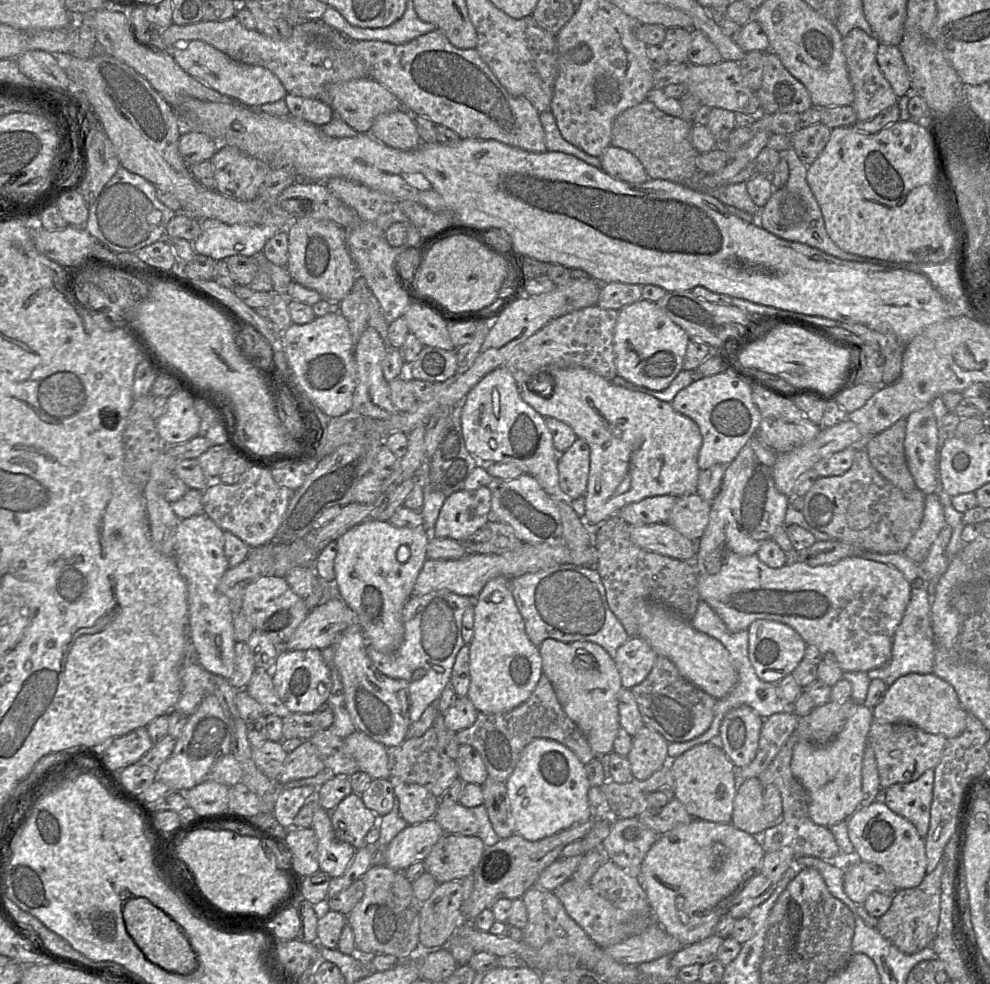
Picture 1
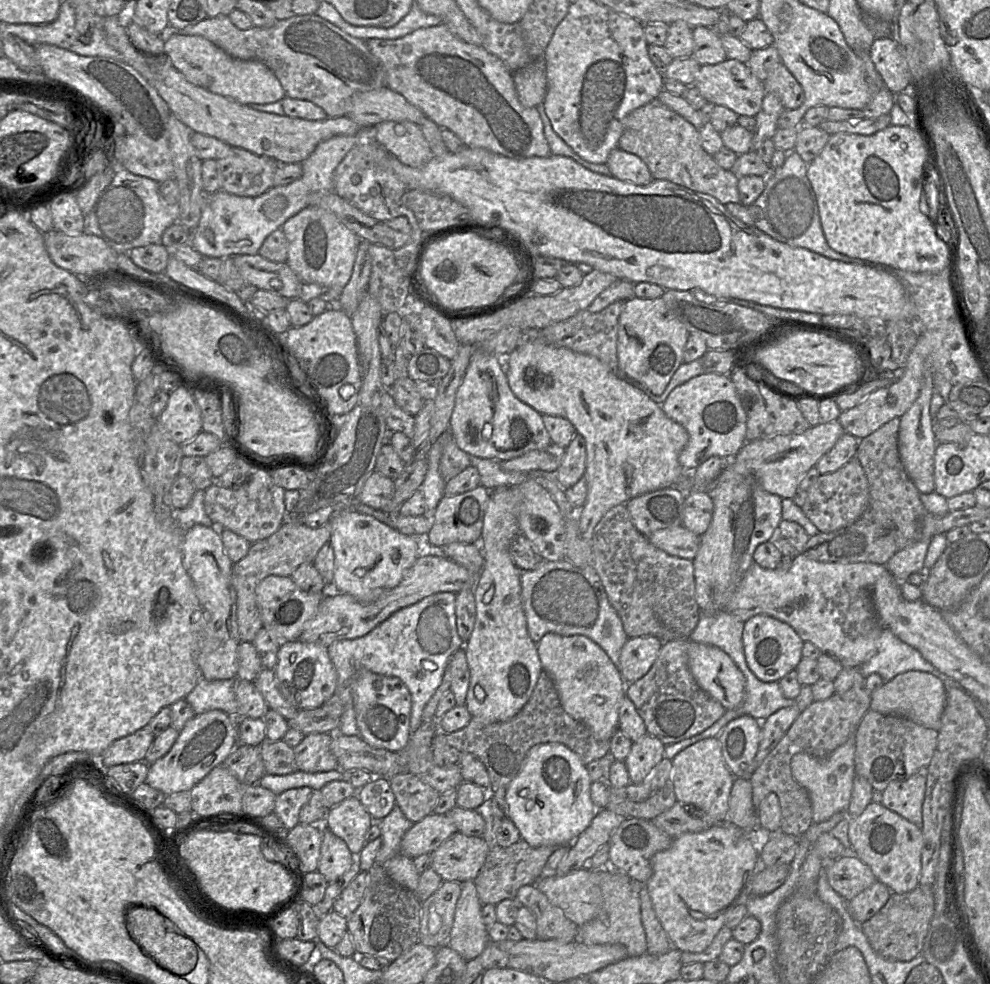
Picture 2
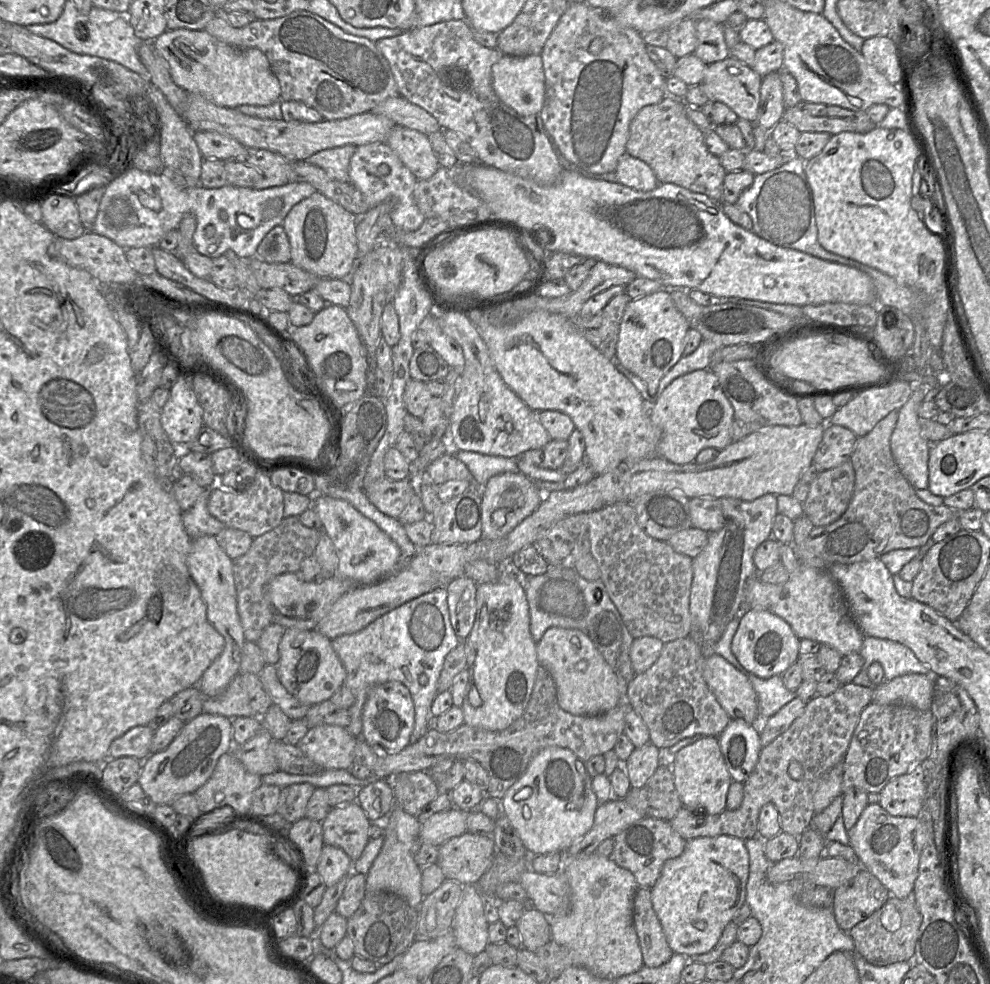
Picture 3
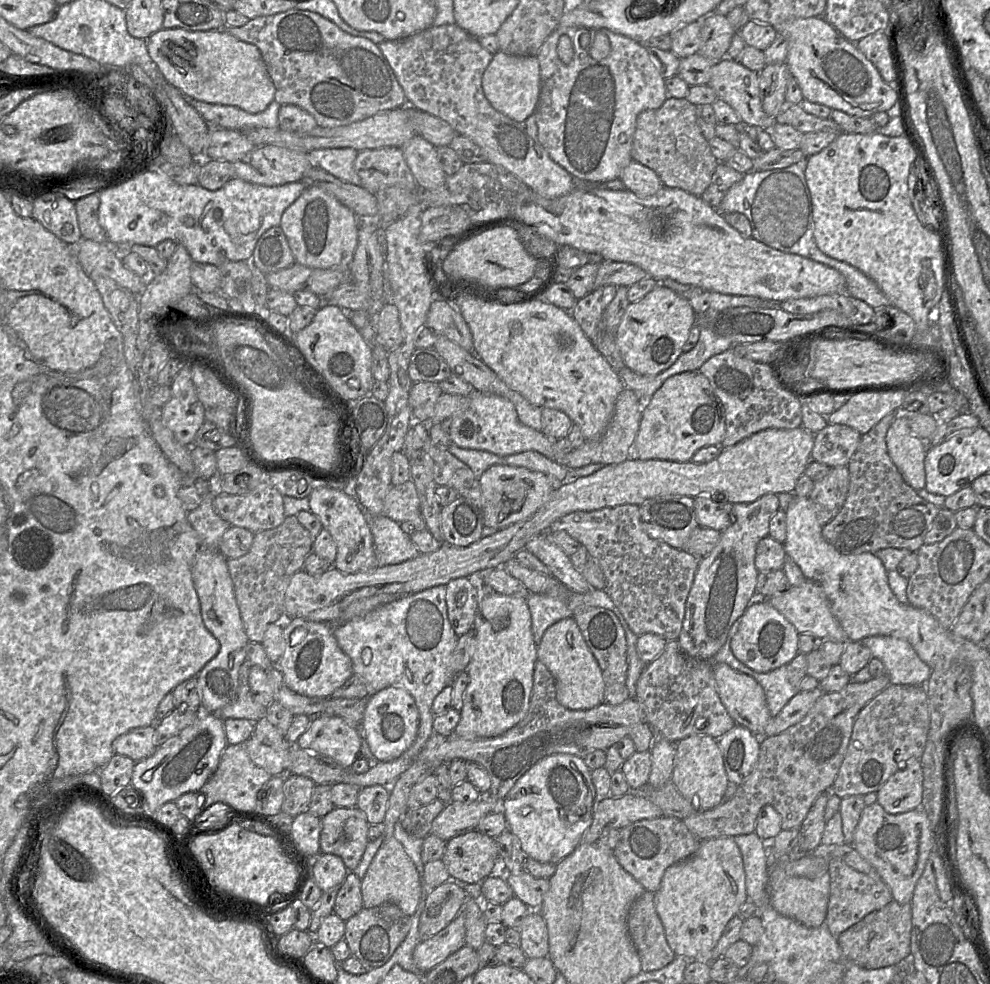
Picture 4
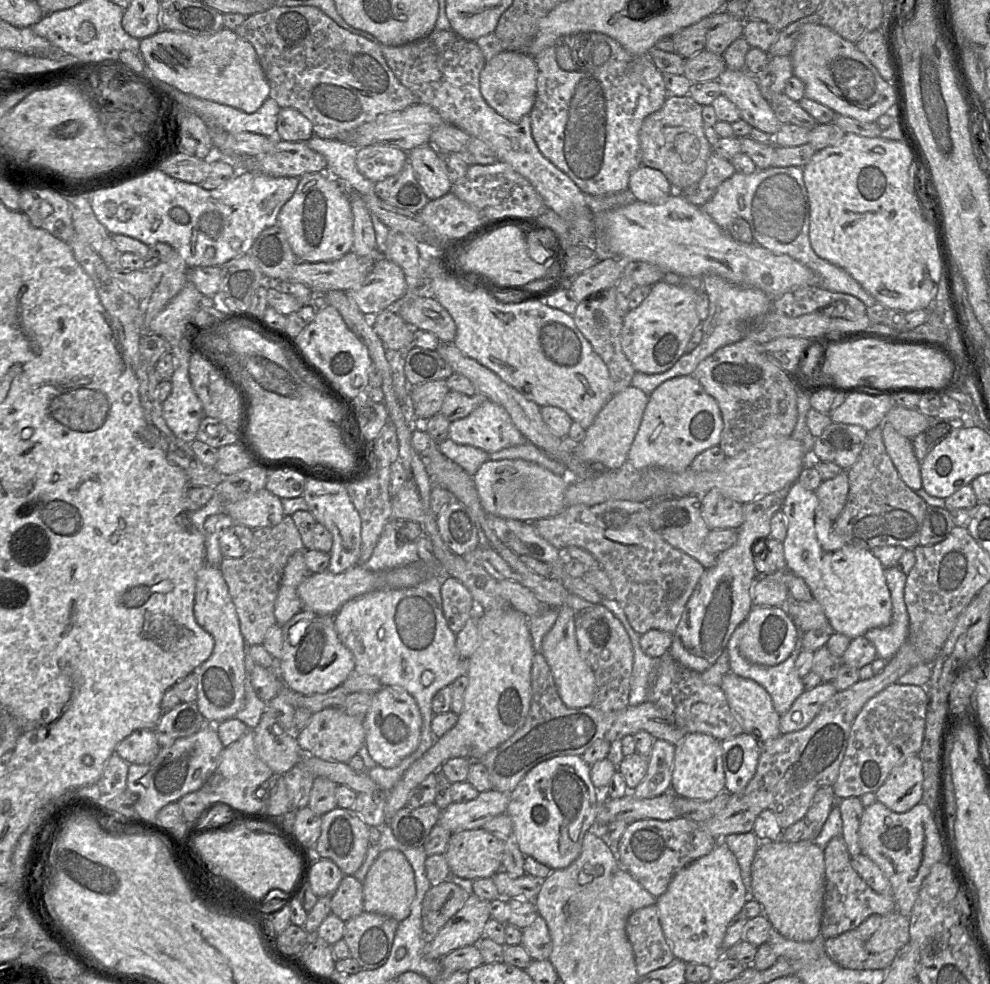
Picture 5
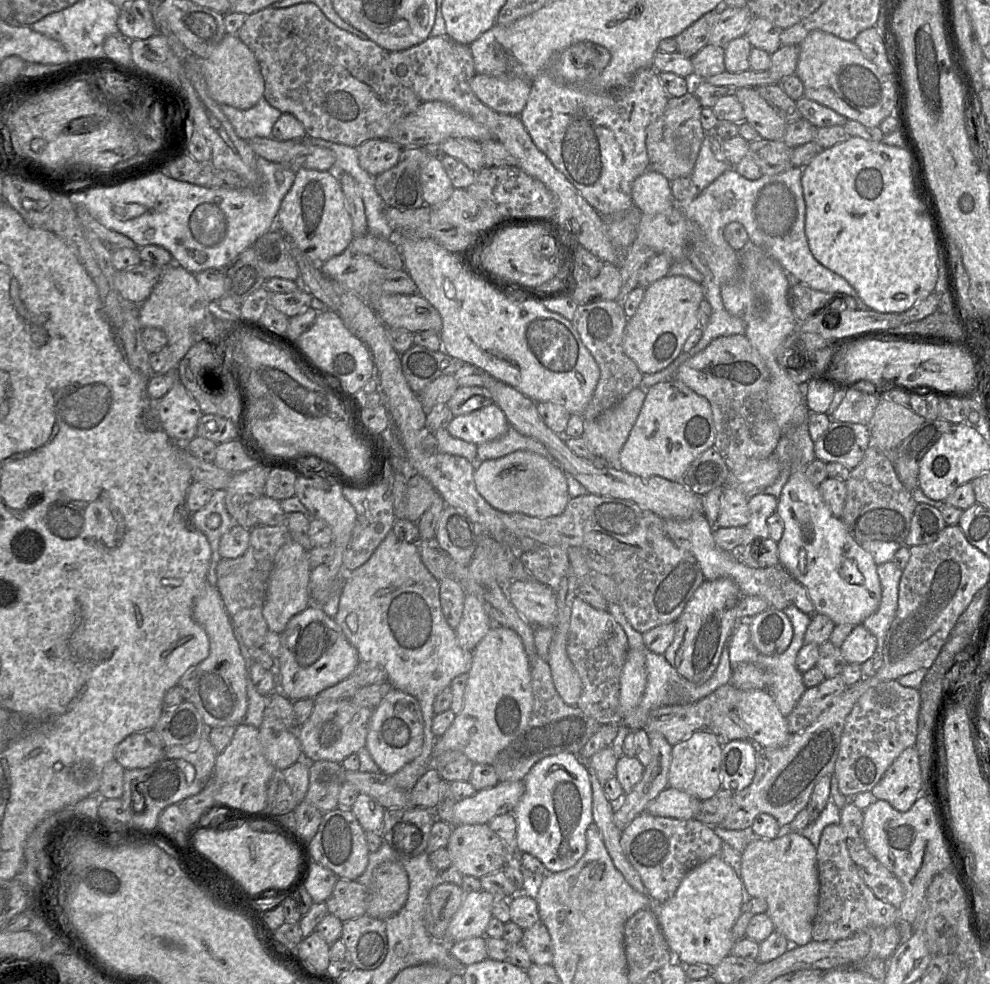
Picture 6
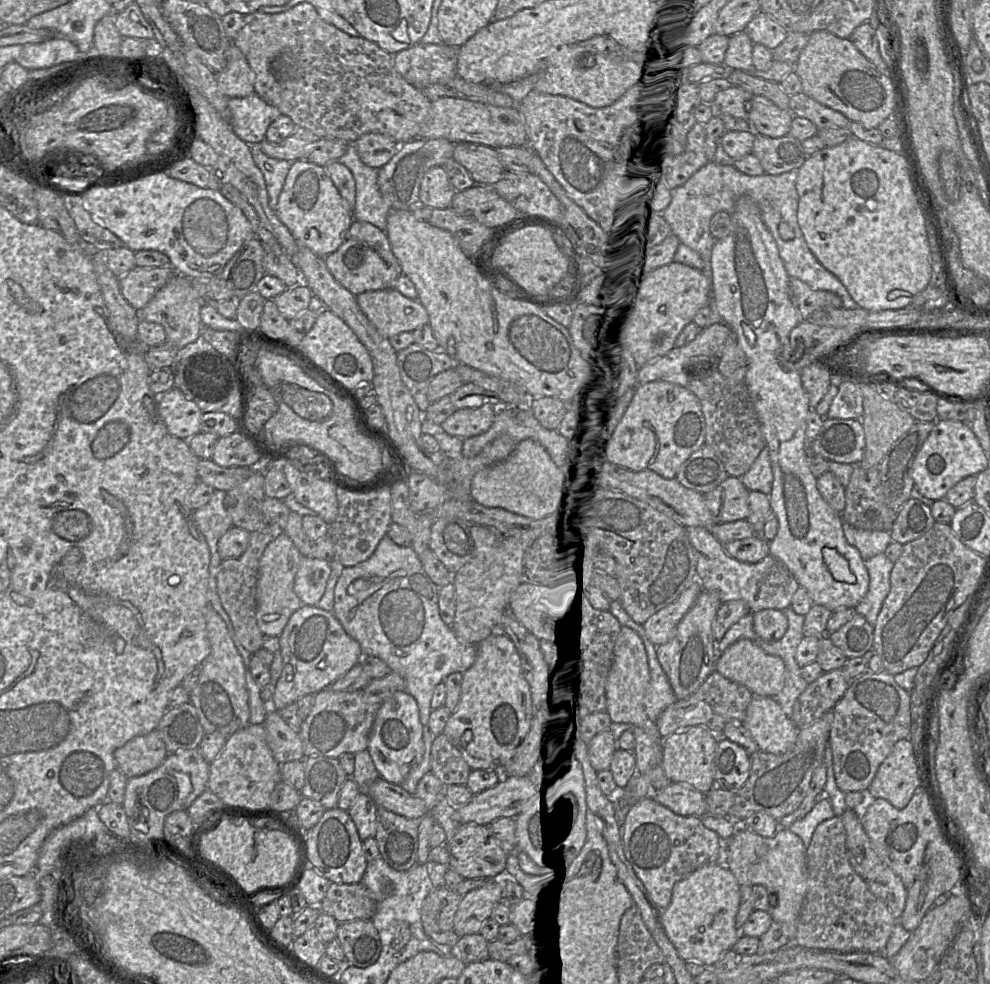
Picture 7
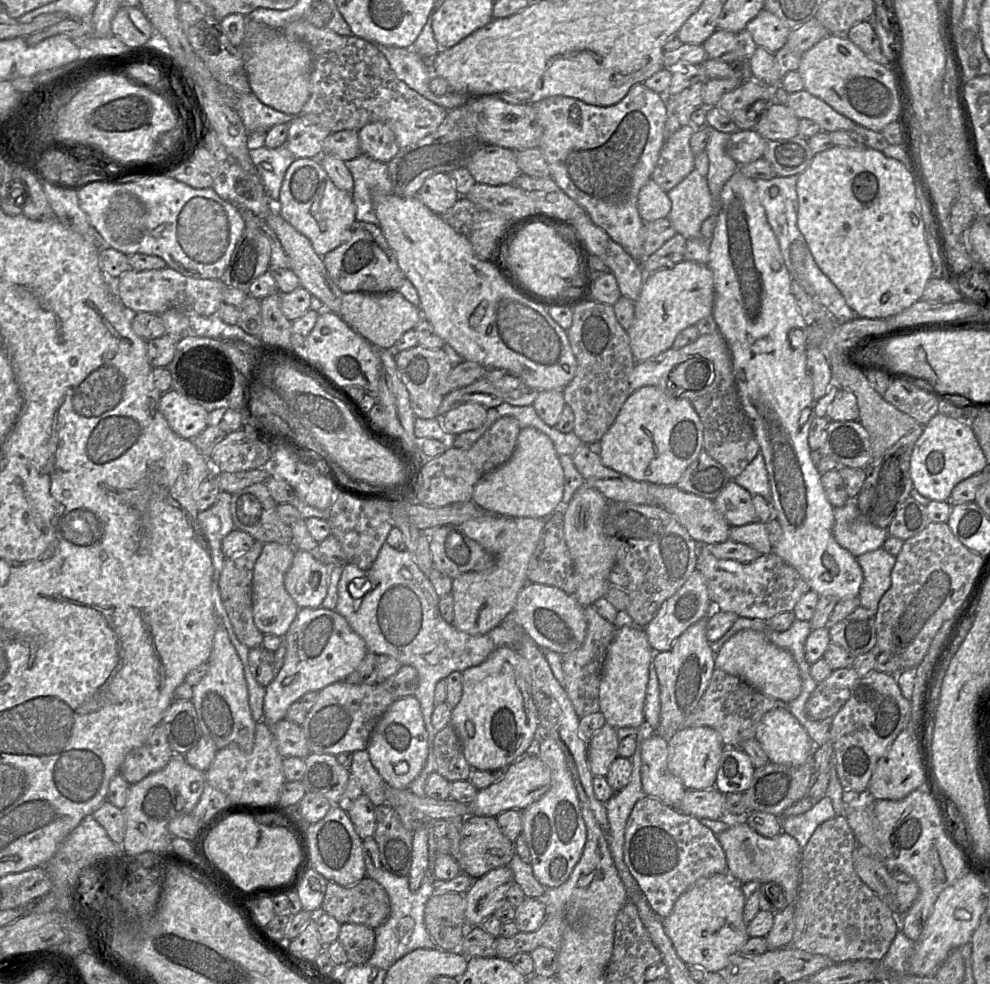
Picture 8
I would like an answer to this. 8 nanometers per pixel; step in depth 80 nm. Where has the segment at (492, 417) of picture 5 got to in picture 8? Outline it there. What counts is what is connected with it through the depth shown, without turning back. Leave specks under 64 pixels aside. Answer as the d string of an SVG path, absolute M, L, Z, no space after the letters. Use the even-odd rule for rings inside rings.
M462 403L441 417L443 429L453 435L475 430L485 421L487 408L477 403Z

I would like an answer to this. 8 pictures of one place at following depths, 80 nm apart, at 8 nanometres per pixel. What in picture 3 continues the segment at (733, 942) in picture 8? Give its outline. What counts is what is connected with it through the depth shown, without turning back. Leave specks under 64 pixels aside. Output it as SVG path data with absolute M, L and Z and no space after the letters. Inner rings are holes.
M729 835L698 837L687 840L682 854L667 860L660 877L650 889L652 907L661 923L673 953L695 956L709 952L718 942L726 925L746 902L749 853L745 840Z

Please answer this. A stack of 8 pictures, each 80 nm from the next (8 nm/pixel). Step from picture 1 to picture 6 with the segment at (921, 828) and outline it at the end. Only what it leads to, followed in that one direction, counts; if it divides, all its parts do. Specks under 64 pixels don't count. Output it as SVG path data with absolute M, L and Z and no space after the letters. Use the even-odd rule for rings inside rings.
M912 746L901 752L871 792L896 810L906 812L923 796L922 782L918 751Z

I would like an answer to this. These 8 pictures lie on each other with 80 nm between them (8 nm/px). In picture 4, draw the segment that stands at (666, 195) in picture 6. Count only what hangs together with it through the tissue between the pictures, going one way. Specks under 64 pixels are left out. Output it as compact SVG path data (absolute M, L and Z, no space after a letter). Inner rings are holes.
M634 160L624 168L620 180L628 191L639 197L653 196L663 187L660 178L652 169Z

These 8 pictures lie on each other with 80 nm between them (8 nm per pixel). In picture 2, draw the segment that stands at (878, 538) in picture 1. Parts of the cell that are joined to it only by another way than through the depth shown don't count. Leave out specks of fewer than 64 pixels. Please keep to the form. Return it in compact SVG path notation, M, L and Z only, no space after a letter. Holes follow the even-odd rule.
M853 457L838 470L817 477L807 489L802 510L820 532L833 532L857 521L868 508L869 497L867 477L859 460Z

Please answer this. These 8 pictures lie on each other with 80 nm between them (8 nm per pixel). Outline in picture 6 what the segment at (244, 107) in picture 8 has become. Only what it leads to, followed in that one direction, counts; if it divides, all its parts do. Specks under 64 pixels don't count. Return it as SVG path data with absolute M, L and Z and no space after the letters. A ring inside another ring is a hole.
M263 96L256 105L246 110L226 104L219 105L236 134L243 140L271 137L272 127L281 115L281 112L271 106Z

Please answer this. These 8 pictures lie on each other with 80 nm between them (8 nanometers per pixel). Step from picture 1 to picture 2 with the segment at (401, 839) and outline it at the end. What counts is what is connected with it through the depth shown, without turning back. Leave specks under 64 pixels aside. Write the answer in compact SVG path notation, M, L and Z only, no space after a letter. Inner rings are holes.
M431 813L407 830L399 854L409 858L430 854L455 833L457 828L447 815Z

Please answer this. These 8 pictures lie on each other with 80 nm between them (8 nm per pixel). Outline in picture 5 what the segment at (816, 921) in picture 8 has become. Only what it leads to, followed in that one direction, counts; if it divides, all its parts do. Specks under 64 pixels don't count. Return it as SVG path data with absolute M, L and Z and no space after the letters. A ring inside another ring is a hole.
M841 836L833 837L824 849L825 895L820 936L829 939L857 928L873 914L886 915L898 911L893 895L874 891L853 869L851 855Z

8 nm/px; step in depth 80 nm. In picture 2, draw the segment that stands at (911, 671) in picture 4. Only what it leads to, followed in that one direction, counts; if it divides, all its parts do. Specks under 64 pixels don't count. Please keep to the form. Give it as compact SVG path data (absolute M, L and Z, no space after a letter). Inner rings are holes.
M883 628L877 653L855 669L853 687L864 688L865 679L873 673L879 674L885 683L907 671L927 672L939 677L939 672L918 650L900 640L889 629Z

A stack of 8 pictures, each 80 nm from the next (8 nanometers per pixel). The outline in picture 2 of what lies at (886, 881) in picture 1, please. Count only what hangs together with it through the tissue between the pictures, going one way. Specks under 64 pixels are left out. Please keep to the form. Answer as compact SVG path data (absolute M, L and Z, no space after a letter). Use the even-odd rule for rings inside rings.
M840 857L831 863L824 862L824 870L830 886L846 901L851 900L877 881L871 868L858 857Z

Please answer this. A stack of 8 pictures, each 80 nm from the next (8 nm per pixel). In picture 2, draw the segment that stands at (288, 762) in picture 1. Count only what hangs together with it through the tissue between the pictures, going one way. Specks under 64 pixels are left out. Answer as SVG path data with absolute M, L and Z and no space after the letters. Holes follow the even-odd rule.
M311 733L294 747L298 771L315 773L338 769L336 757L330 750L334 733Z

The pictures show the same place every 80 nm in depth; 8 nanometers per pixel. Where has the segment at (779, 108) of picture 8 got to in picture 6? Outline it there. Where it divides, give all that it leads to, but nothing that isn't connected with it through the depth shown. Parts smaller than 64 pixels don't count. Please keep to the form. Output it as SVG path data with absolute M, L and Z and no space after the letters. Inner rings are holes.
M741 87L732 89L743 107L745 120L761 139L781 140L784 137L787 122L762 98L756 88Z

